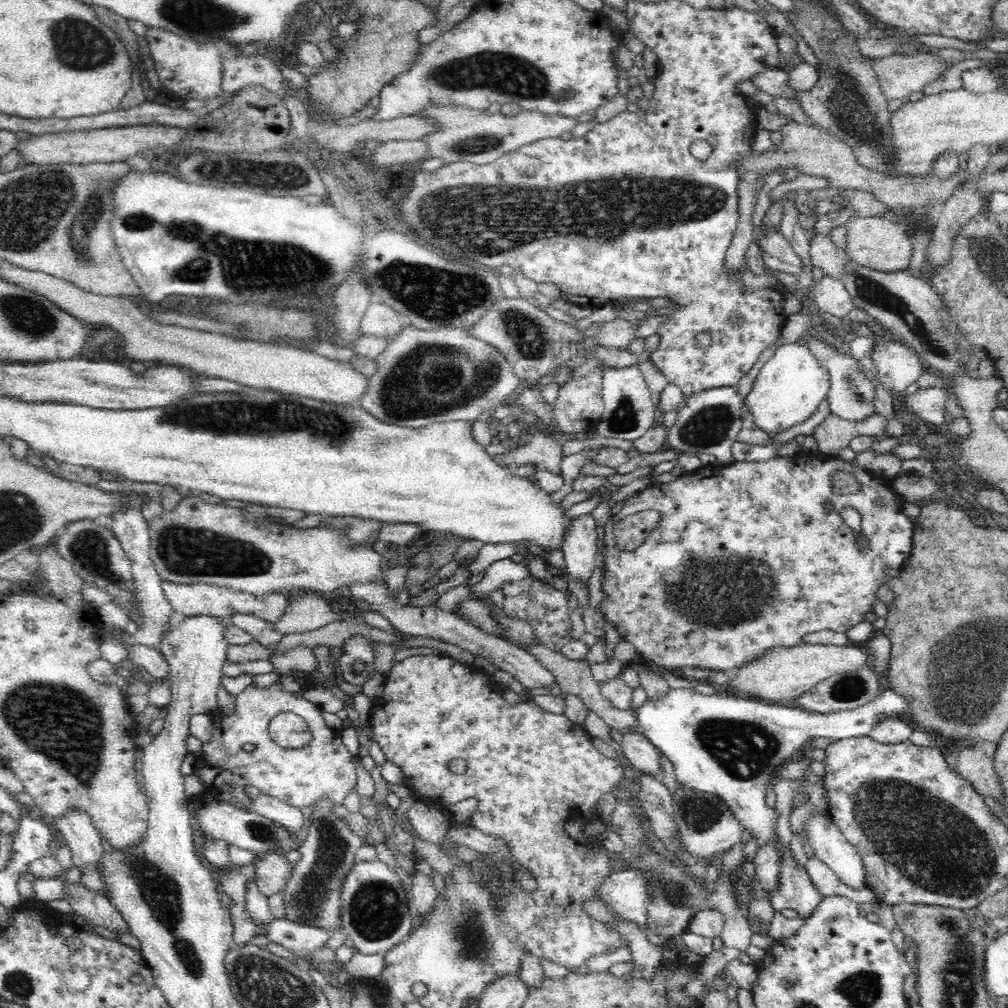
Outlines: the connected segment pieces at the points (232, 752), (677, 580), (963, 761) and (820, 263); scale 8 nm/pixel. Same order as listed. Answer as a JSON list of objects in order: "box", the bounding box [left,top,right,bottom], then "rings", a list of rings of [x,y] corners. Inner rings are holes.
[{"box":[194,678,356,812],"rings":[[[287,678],[279,680],[279,683],[268,689],[257,688],[251,684],[236,698],[236,712],[232,716],[212,714],[214,732],[211,742],[203,743],[201,754],[196,756],[194,773],[200,777],[204,795],[211,798],[216,791],[221,791],[225,786],[234,789],[234,802],[231,804],[243,812],[254,812],[252,799],[245,798],[245,788],[252,785],[259,793],[270,795],[282,800],[293,807],[310,807],[311,804],[322,799],[328,799],[335,805],[343,804],[344,797],[356,786],[356,765],[353,755],[342,744],[342,734],[338,730],[328,728],[328,724],[322,716],[323,711],[312,702],[305,700],[298,690],[292,688]],[[280,712],[292,712],[299,715],[307,724],[312,733],[312,742],[302,748],[283,748],[272,741],[269,734],[270,722]],[[250,743],[256,747],[253,752],[246,752],[243,746]]]},{"box":[600,456,913,674],"rings":[[[814,456],[814,458],[774,457],[770,460],[758,462],[734,461],[727,466],[711,467],[708,471],[689,472],[682,474],[669,484],[653,484],[638,495],[628,497],[616,515],[605,523],[605,575],[602,580],[603,599],[600,608],[607,620],[612,622],[618,634],[624,641],[628,641],[642,656],[645,661],[654,662],[658,666],[664,666],[669,671],[678,671],[681,668],[700,668],[700,670],[714,670],[730,674],[748,661],[757,659],[762,653],[778,647],[793,647],[804,644],[804,636],[810,632],[820,630],[834,630],[834,632],[847,632],[858,622],[864,621],[864,614],[873,611],[872,605],[878,602],[876,590],[881,584],[886,583],[886,568],[902,568],[902,564],[909,557],[912,550],[913,521],[902,510],[903,500],[890,486],[890,480],[880,477],[870,470],[863,469],[858,464],[850,464],[836,456],[830,460],[826,456]],[[834,472],[849,472],[860,483],[860,490],[854,494],[838,495],[833,488]],[[876,498],[883,498],[883,503],[875,504]],[[845,506],[856,508],[861,516],[860,535],[867,537],[869,551],[860,550],[855,543],[854,531],[842,519],[842,509]],[[644,510],[655,510],[660,513],[660,522],[650,532],[648,538],[636,550],[625,551],[617,547],[614,536],[614,525],[625,516],[636,514]]]},{"box":[957,741,1005,806],"rings":[[[980,741],[974,746],[964,748],[958,754],[957,772],[973,784],[976,792],[984,797],[991,796],[1002,806],[1005,805],[1005,796],[993,765],[998,743]]]},{"box":[808,228,850,279],"rings":[[[815,228],[808,231],[810,236],[810,257],[813,267],[819,267],[824,275],[841,279],[846,272],[846,264],[850,262],[846,248],[839,249],[826,234],[815,236]]]}]

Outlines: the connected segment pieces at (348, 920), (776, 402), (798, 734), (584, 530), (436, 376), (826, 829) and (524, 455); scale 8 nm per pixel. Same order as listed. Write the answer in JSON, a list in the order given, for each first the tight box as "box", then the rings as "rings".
[{"box":[341,859,414,955],"rings":[[[379,859],[372,860],[372,862],[356,862],[353,869],[346,875],[341,895],[341,924],[353,940],[353,950],[357,950],[356,952],[368,955],[386,954],[396,944],[406,941],[412,932],[412,915],[414,913],[413,909],[409,907],[408,897],[404,893],[398,872]]]},{"box":[744,343,829,436],"rings":[[[798,343],[780,345],[774,356],[762,365],[750,393],[744,398],[745,410],[751,412],[758,429],[773,436],[814,414],[818,404],[826,399],[829,388],[828,371],[814,359],[808,346]]]},{"box":[636,686,910,919],"rings":[[[884,686],[882,693],[865,706],[858,706],[855,710],[842,710],[828,714],[810,713],[798,708],[787,708],[776,704],[746,696],[704,696],[692,689],[671,689],[666,697],[657,700],[647,700],[636,711],[640,732],[644,734],[660,752],[662,752],[674,765],[675,780],[678,785],[707,792],[720,797],[736,817],[742,829],[748,830],[751,838],[756,840],[760,847],[762,844],[774,844],[779,850],[779,887],[773,894],[771,905],[776,911],[791,908],[799,912],[802,919],[810,918],[811,914],[822,902],[822,894],[816,890],[806,868],[796,863],[791,848],[782,845],[778,832],[776,832],[779,813],[766,805],[766,790],[776,779],[776,774],[785,763],[792,761],[794,752],[810,746],[812,738],[844,740],[844,738],[862,738],[869,736],[872,729],[886,718],[899,718],[900,715],[910,712],[910,701]]]},{"box":[561,513,598,586],"rings":[[[591,513],[576,517],[571,520],[561,544],[566,563],[565,568],[567,568],[570,579],[585,582],[587,586],[589,578],[594,572],[594,556],[596,556],[596,550],[598,550],[596,528],[596,522]]]},{"box":[359,326,521,428],"rings":[[[414,326],[405,327],[398,336],[388,339],[388,346],[382,354],[377,356],[375,360],[377,362],[376,374],[368,377],[367,391],[359,398],[359,402],[362,408],[366,409],[369,413],[372,413],[374,417],[380,421],[384,421],[388,424],[404,425],[410,428],[422,428],[424,425],[430,423],[437,423],[440,421],[451,420],[477,420],[478,416],[484,412],[484,410],[494,409],[498,406],[503,406],[506,400],[514,397],[516,393],[521,389],[519,376],[513,371],[513,368],[509,366],[509,362],[503,357],[502,353],[498,349],[492,347],[486,342],[480,341],[466,333],[466,330],[462,327],[438,327],[436,330],[420,330]]]},{"box":[805,814,869,890],"rings":[[[816,814],[812,816],[808,822],[806,822],[805,840],[815,852],[815,857],[828,865],[835,873],[838,878],[854,890],[869,889],[866,882],[866,875],[862,859],[859,857],[856,848],[848,842],[848,839],[842,835],[839,827],[829,818],[828,815],[822,816],[822,814]]]},{"box":[493,430,565,474],"rings":[[[542,430],[536,432],[531,441],[525,445],[514,447],[508,453],[494,455],[493,459],[502,467],[519,467],[531,464],[540,470],[548,470],[554,474],[561,474],[562,445],[565,437],[550,439]]]}]

